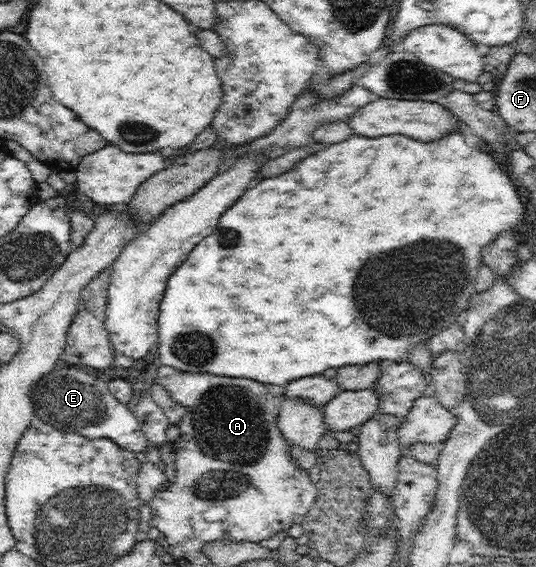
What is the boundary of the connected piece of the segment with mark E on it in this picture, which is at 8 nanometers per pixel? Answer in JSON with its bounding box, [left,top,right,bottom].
[30,365,149,454]

